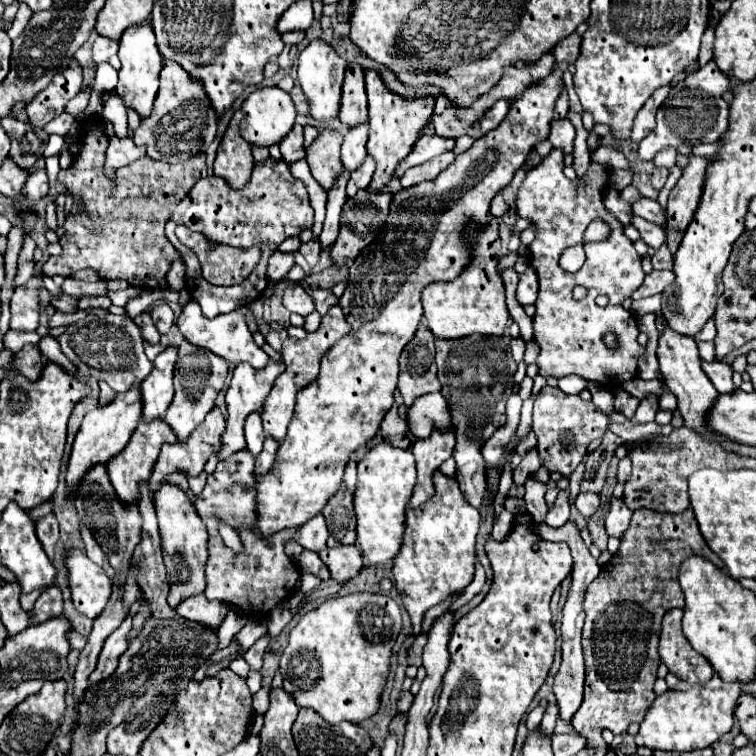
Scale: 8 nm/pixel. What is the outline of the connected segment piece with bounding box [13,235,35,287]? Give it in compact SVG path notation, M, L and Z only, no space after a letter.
M25 235L23 237L23 247L21 247L21 253L19 253L19 271L17 271L17 277L15 277L15 283L13 283L15 287L25 285L31 279L33 265L35 265L33 251L35 251L35 241L29 235Z

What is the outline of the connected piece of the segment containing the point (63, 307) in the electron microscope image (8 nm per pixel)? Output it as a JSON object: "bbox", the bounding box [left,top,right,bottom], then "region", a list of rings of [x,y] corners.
{"bbox":[51,293,79,315],"region":[[[51,293],[51,305],[53,305],[57,311],[65,313],[65,315],[71,315],[71,313],[77,313],[77,311],[79,311],[77,299],[71,297],[71,295],[65,295],[65,293],[61,293],[61,295],[53,295],[53,293]]]}

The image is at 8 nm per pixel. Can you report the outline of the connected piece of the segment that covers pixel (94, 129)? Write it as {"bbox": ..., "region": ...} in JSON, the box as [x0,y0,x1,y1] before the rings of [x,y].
{"bbox":[43,117,207,291],"region":[[[85,117],[81,123],[81,153],[79,159],[73,161],[73,165],[65,171],[59,171],[59,181],[67,187],[67,191],[73,197],[73,211],[65,219],[65,235],[59,237],[59,243],[63,247],[63,253],[57,257],[49,257],[43,263],[45,275],[63,275],[69,277],[81,269],[95,269],[103,279],[125,279],[133,287],[141,289],[157,289],[167,291],[167,273],[173,261],[181,259],[181,253],[171,245],[171,241],[165,235],[165,223],[169,221],[175,205],[189,193],[189,189],[195,185],[197,179],[207,175],[205,167],[205,153],[197,153],[195,157],[187,159],[185,163],[165,163],[155,161],[151,157],[141,157],[135,163],[117,169],[115,179],[107,177],[103,171],[105,165],[105,151],[109,145],[109,137],[105,131],[105,119],[103,117]]]}

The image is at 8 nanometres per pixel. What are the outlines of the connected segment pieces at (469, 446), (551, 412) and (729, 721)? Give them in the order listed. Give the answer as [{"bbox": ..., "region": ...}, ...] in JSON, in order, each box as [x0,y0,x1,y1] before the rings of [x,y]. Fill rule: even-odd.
[{"bbox":[435,335,517,509],"region":[[[467,335],[459,339],[435,339],[435,361],[439,367],[441,395],[447,399],[453,433],[455,433],[455,451],[453,457],[457,461],[457,481],[467,499],[467,503],[475,509],[481,509],[485,495],[485,459],[481,455],[483,443],[503,425],[505,421],[505,403],[513,393],[513,377],[517,371],[517,363],[511,355],[511,349],[505,337],[497,335]],[[473,367],[477,371],[477,389],[469,387],[469,375],[459,375],[463,369]]]},{"bbox":[533,387,609,475],"region":[[[543,387],[537,393],[533,407],[533,433],[537,435],[537,453],[543,467],[561,475],[571,475],[573,469],[587,457],[589,445],[603,439],[609,419],[595,409],[591,401],[583,401],[579,395],[567,395],[559,387]]]},{"bbox":[635,675,741,751],"region":[[[713,675],[707,685],[689,685],[687,681],[679,681],[673,689],[667,689],[663,695],[657,695],[651,707],[641,721],[639,733],[635,735],[637,745],[645,745],[649,749],[661,751],[695,751],[705,749],[711,743],[719,741],[721,735],[729,733],[733,727],[733,709],[739,697],[741,683],[727,683]]]}]

